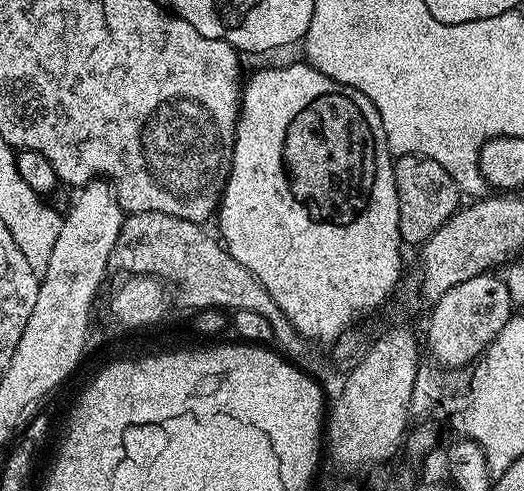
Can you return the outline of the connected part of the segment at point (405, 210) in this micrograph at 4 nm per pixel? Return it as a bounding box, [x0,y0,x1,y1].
[393,156,463,246]

